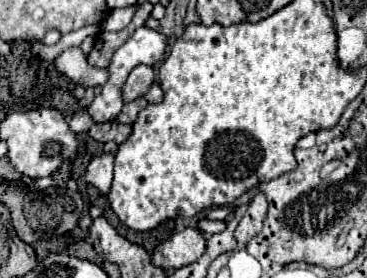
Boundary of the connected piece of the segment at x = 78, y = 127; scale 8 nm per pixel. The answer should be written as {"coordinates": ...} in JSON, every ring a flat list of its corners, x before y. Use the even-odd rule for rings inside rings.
{"coordinates":[[73,116,73,120,69,122,69,128,73,132,87,132,95,122,91,120,91,116]]}

